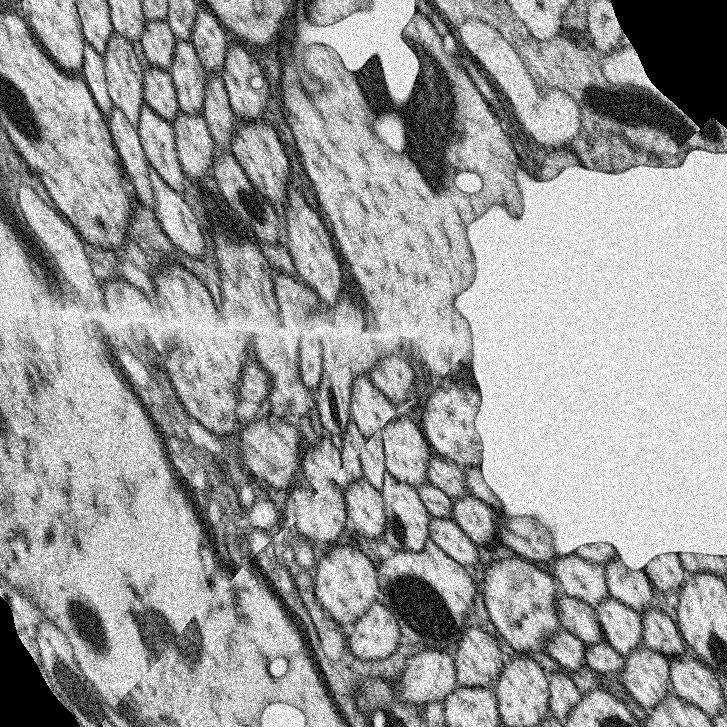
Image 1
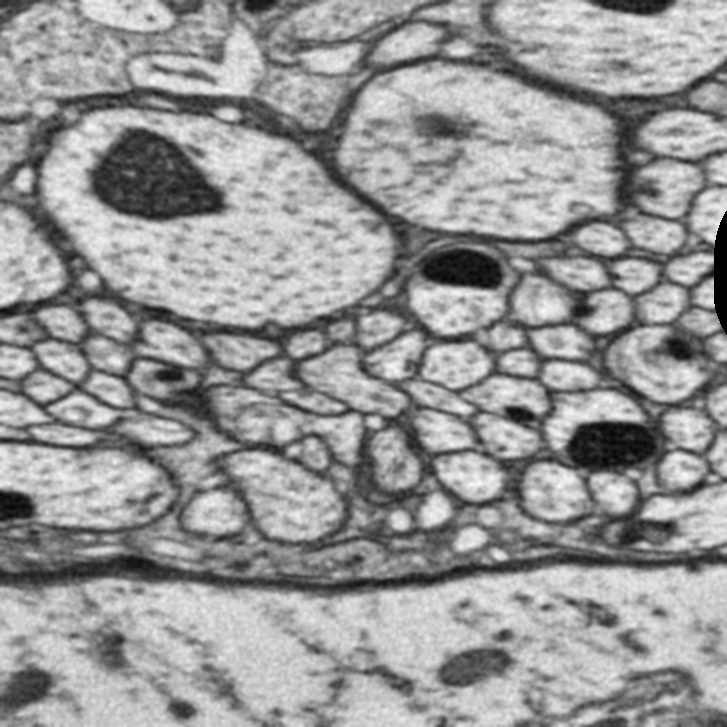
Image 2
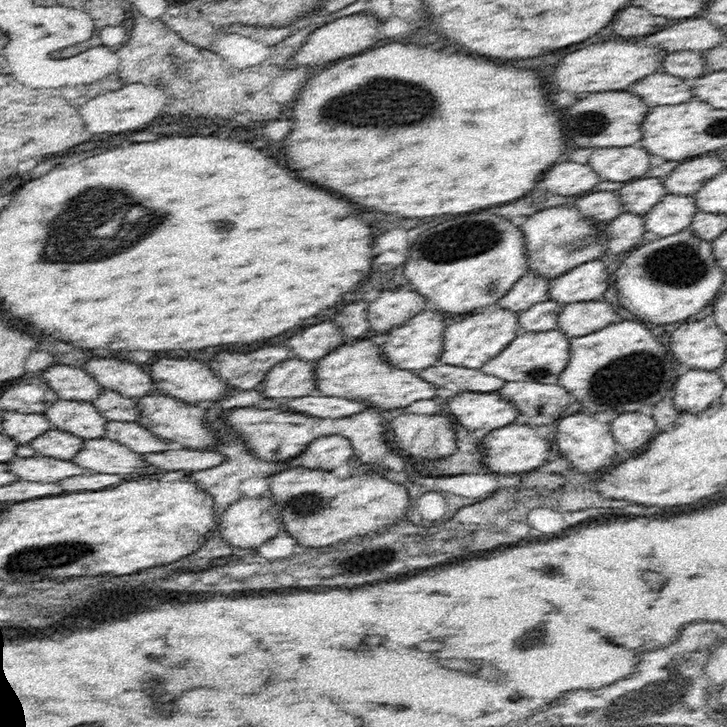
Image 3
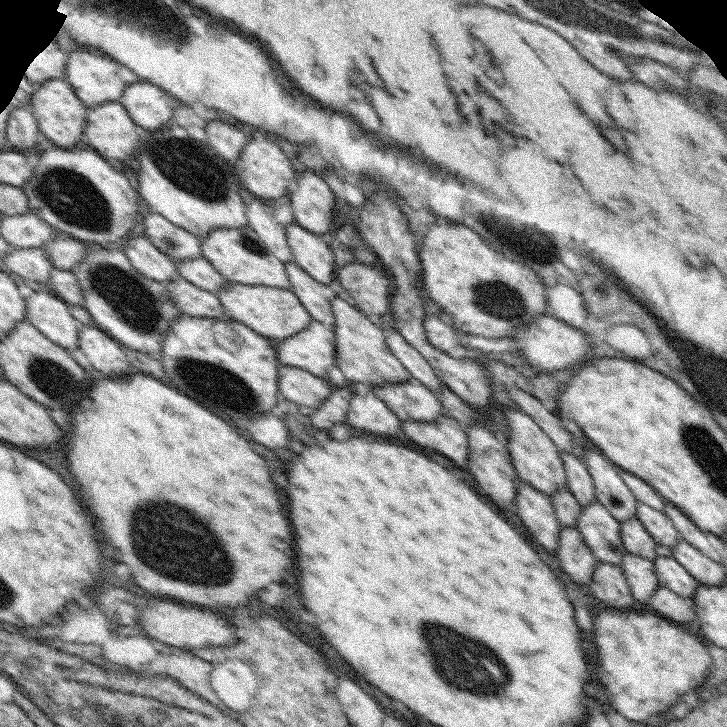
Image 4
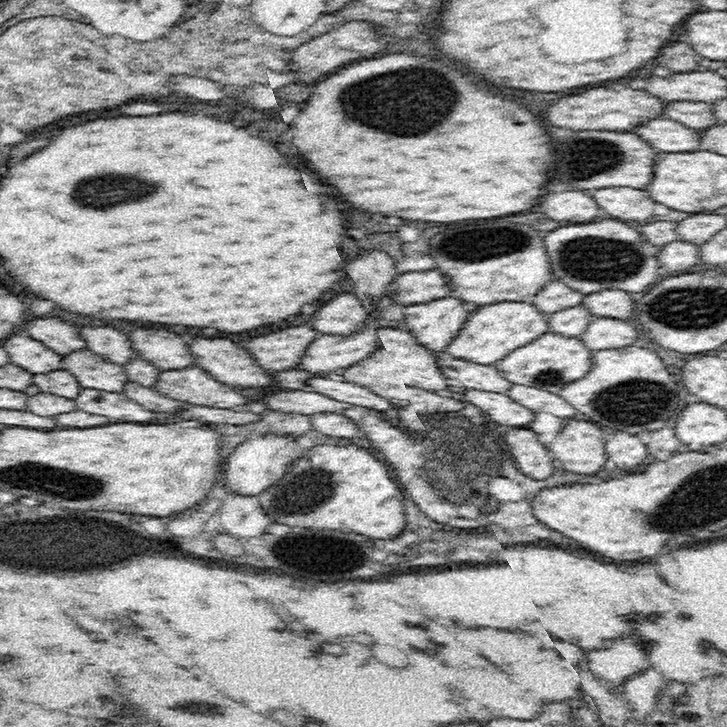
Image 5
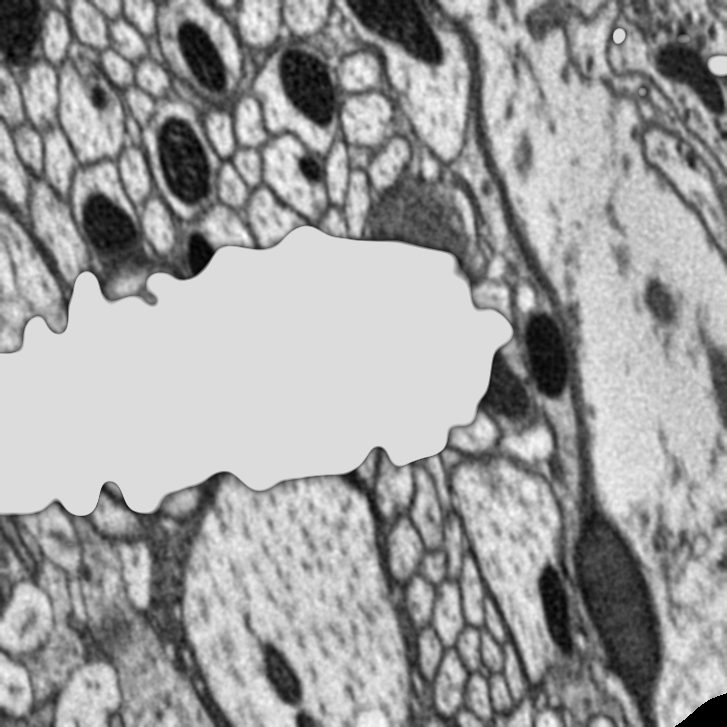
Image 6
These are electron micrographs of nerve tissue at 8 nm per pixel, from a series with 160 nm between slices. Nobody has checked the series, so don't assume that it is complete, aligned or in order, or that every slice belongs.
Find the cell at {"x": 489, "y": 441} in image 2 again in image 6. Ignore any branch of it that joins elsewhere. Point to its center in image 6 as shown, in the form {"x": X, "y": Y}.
{"x": 337, "y": 166}

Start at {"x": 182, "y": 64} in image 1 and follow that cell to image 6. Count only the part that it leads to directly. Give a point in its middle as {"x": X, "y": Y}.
{"x": 449, "y": 618}

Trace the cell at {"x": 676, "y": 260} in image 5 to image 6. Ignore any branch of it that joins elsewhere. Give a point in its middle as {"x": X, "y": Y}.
{"x": 150, "y": 76}

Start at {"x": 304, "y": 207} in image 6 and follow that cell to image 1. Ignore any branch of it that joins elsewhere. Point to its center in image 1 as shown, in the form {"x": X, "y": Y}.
{"x": 407, "y": 517}

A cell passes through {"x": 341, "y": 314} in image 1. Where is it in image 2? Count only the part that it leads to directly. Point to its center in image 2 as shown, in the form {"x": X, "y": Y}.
{"x": 308, "y": 344}

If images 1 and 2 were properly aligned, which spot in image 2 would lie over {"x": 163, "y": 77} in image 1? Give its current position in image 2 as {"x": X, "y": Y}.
{"x": 31, "y": 378}

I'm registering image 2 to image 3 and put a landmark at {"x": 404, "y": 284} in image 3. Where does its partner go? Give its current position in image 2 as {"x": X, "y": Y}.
{"x": 403, "y": 292}

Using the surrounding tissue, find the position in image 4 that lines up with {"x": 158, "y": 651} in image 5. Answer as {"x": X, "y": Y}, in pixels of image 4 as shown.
{"x": 703, "y": 246}

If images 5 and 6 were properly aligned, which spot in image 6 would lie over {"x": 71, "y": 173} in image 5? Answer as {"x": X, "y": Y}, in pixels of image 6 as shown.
{"x": 271, "y": 709}

